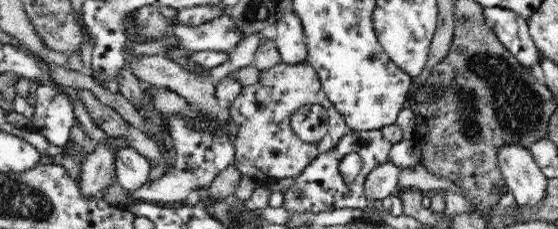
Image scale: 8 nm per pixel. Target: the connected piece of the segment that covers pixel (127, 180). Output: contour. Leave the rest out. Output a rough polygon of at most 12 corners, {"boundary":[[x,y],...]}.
{"boundary":[[121,148],[116,180],[129,191],[148,182],[151,163],[133,148]]}

